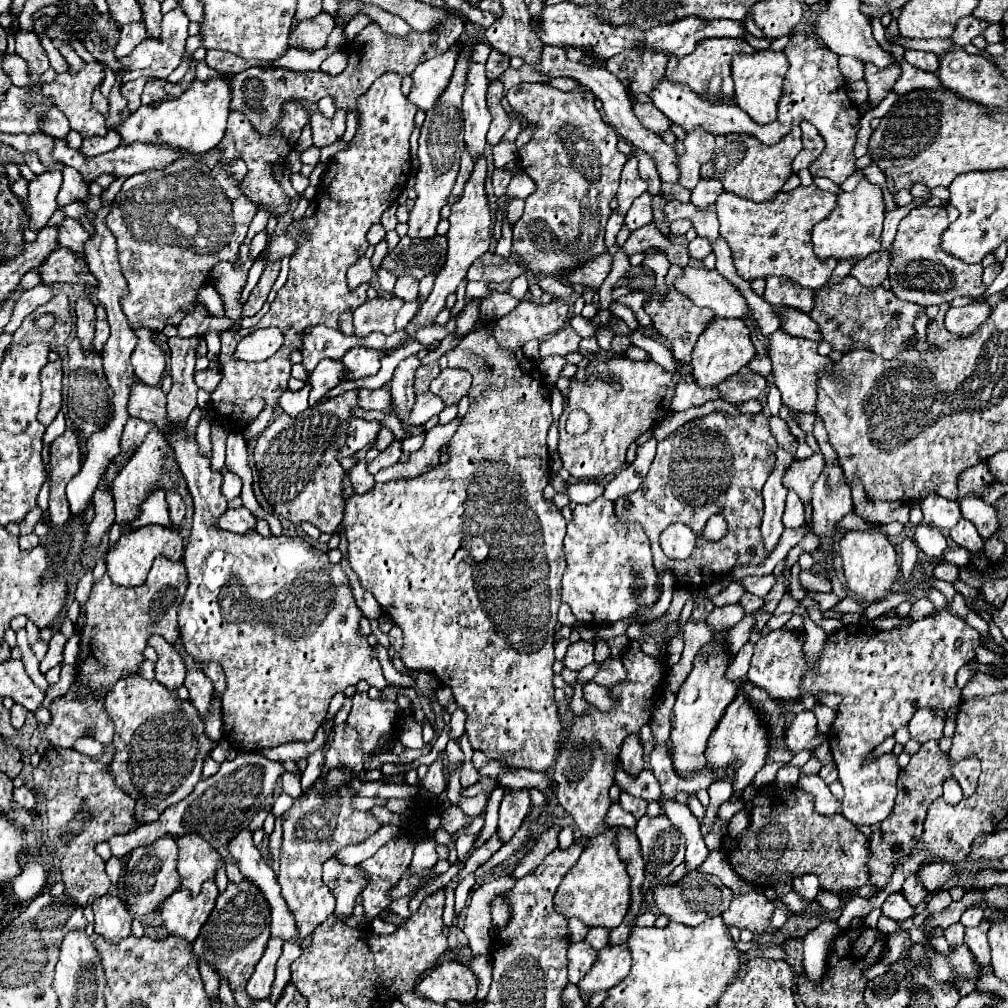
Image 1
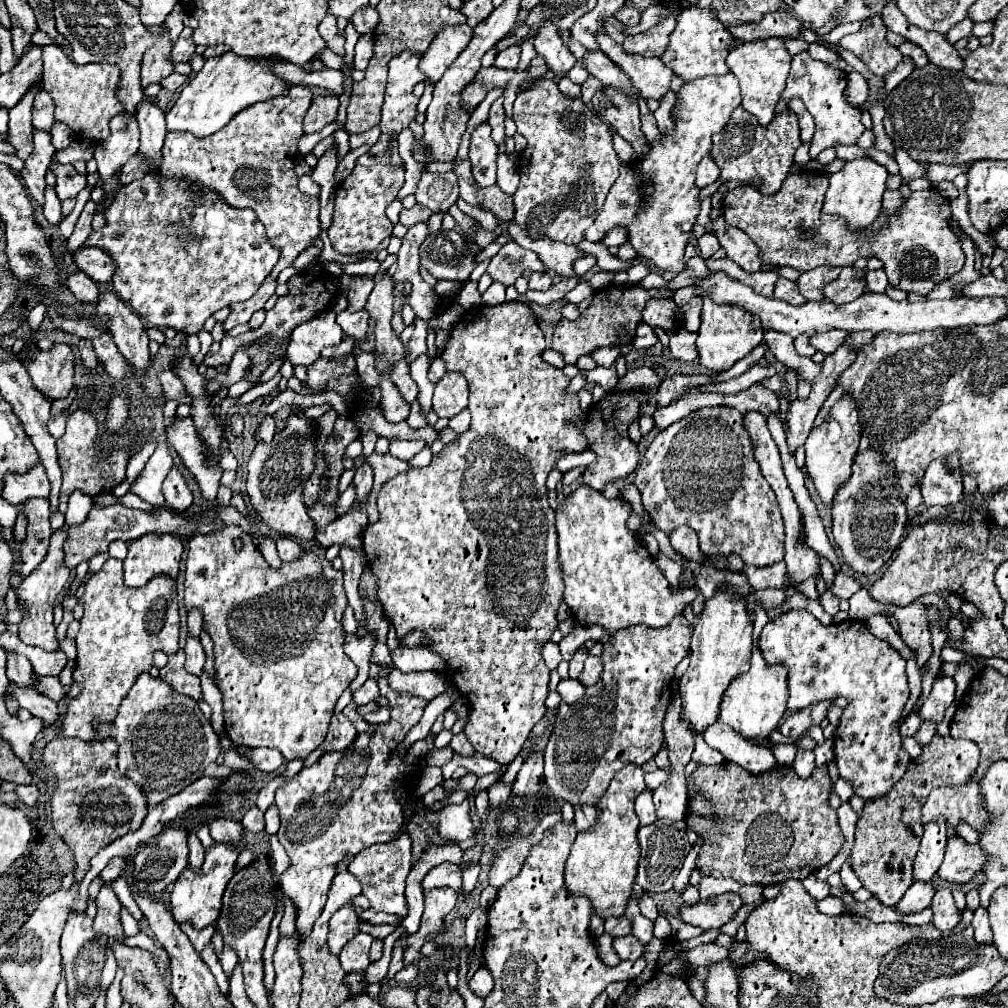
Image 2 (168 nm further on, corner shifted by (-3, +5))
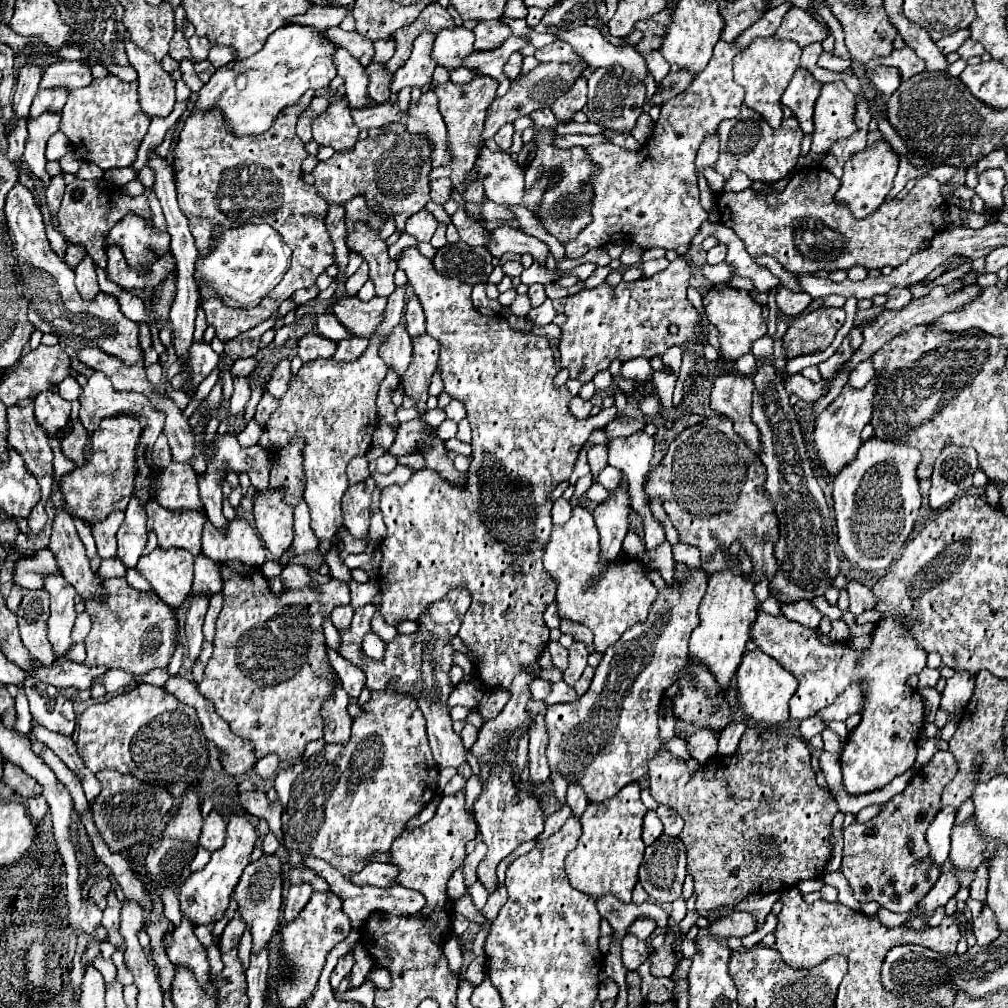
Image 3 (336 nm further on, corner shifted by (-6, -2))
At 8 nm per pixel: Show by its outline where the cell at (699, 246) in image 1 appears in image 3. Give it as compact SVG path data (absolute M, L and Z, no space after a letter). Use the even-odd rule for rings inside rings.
M716 244L716 246L708 252L708 264L720 264L720 262L724 262L726 252L728 252L726 244Z

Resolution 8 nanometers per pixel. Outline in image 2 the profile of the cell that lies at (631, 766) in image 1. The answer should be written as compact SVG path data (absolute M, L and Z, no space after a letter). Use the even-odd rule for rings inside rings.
M627 763L611 781L607 793L597 803L599 823L579 833L575 845L571 847L569 859L565 863L565 885L567 891L577 897L587 897L593 905L593 913L601 919L621 917L631 895L631 887L637 877L637 861L639 861L639 843L637 829L639 817L635 817L633 801L645 791L643 769L635 763Z

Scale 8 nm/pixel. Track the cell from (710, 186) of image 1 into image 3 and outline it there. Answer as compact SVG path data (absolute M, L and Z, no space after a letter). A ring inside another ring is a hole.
M718 134L706 136L706 140L702 140L702 148L698 148L696 156L696 168L702 172L704 166L714 166L716 160L718 160Z

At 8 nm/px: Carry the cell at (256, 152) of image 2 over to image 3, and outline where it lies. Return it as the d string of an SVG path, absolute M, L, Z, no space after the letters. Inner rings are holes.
M308 90L290 108L284 108L278 114L278 120L258 136L234 136L226 128L218 108L194 112L182 128L176 146L176 190L178 204L190 220L190 232L196 240L198 254L208 256L214 250L216 228L240 228L248 224L250 216L268 222L292 248L288 272L256 308L226 308L210 288L200 288L200 302L208 326L216 330L216 336L222 342L234 340L238 334L272 318L282 300L290 298L300 288L312 286L316 278L334 264L334 244L324 224L328 202L318 196L314 186L308 186L302 180L300 166L308 152L294 130L298 116L308 108L312 98L314 90Z

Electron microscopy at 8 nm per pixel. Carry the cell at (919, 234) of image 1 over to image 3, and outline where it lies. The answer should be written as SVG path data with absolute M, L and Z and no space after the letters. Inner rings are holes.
M810 166L796 172L782 192L768 190L764 194L756 192L754 188L742 192L720 192L716 198L716 206L720 210L722 224L736 232L736 236L744 242L746 252L750 256L760 254L774 256L788 272L802 272L802 274L814 274L820 270L826 272L848 270L852 264L860 264L864 268L882 268L884 264L890 264L896 268L902 262L906 262L914 252L920 252L924 240L930 240L938 234L938 230L944 230L942 216L946 210L946 200L940 194L940 182L934 180L932 176L918 178L916 186L902 200L896 198L884 200L878 212L870 214L864 220L854 220L854 216L850 216L846 208L838 208L838 204L834 204L838 186L840 180L826 168Z

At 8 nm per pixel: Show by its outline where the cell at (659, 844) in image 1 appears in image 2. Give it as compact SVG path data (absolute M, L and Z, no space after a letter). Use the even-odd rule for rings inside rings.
M657 819L655 823L639 829L639 845L641 845L641 859L639 859L639 873L637 883L647 893L665 893L673 889L673 881L691 849L685 821L671 821L671 819Z

